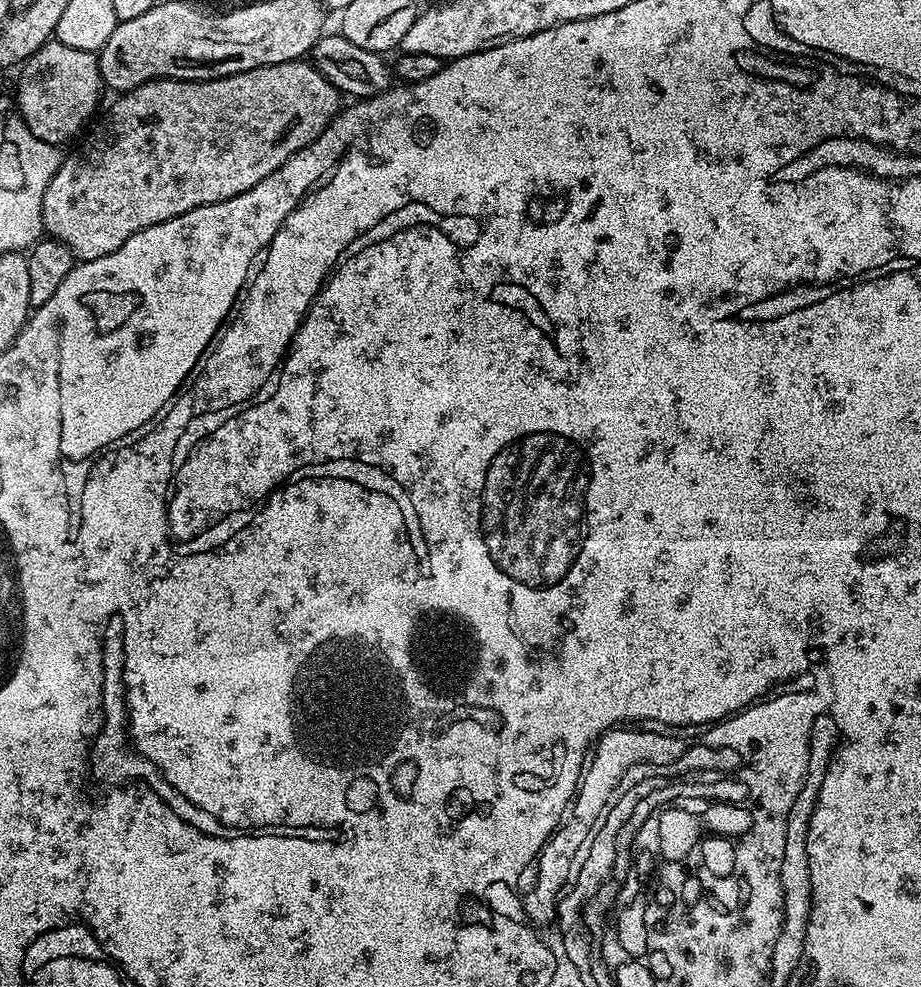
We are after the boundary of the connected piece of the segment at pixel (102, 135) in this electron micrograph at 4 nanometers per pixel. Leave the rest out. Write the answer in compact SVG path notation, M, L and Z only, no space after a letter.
M303 59L246 70L242 74L234 74L221 80L148 80L145 84L139 84L137 88L131 88L129 92L115 98L117 100L113 102L112 109L105 114L104 121L89 134L88 141L61 159L58 170L54 178L50 178L50 186L46 186L46 194L42 198L42 222L45 233L51 239L62 242L80 262L114 254L114 250L118 250L118 246L122 246L126 238L146 230L146 226L178 218L178 214L186 214L186 210L194 210L198 206L229 200L258 186L262 178L274 174L274 170L281 168L294 153L318 139L342 108L342 93L321 72L312 67L311 63Z

